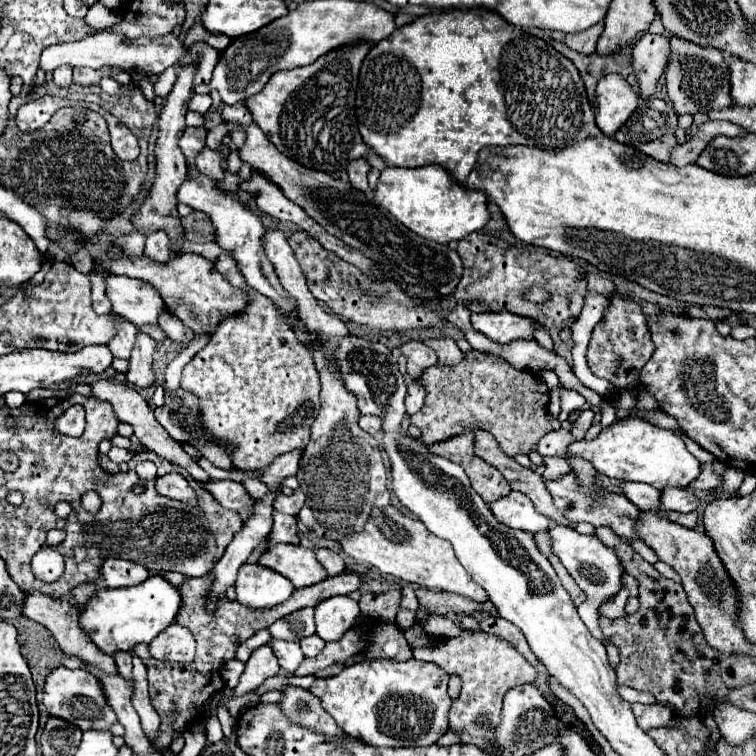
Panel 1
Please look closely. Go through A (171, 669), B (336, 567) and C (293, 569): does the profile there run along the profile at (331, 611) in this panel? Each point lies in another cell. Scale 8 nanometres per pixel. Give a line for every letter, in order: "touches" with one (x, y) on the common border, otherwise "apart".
A: touches (330, 597)
B: apart
C: apart

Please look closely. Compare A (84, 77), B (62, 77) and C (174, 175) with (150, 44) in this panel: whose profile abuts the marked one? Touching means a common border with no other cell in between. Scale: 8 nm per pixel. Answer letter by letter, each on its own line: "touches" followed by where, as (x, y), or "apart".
A: touches (101, 66)
B: touches (62, 64)
C: touches (190, 54)

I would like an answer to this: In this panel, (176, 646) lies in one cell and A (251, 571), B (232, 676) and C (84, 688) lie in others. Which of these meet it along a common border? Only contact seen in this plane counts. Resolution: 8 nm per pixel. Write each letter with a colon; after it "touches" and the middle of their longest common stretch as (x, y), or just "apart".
A: apart
B: apart
C: apart

